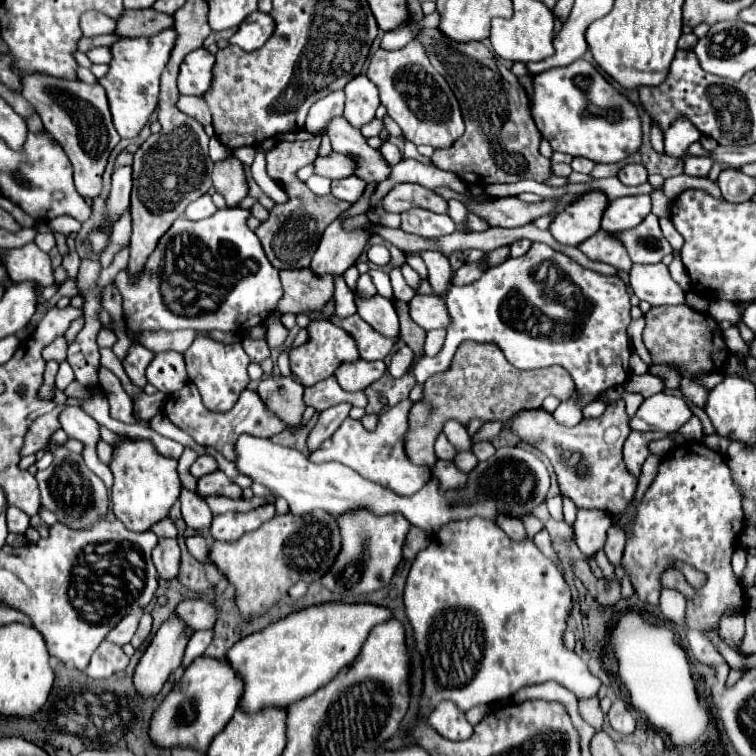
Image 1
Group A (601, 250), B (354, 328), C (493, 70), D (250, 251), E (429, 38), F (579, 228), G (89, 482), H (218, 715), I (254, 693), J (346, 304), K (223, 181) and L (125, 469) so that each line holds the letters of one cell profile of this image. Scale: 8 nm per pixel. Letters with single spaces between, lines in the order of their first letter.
A
B
C E
D
F
G
H
I
J
K
L

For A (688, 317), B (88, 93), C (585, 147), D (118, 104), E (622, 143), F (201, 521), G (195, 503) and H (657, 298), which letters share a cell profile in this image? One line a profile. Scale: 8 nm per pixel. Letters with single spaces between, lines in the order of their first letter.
A
B
C E
D
F G
H

